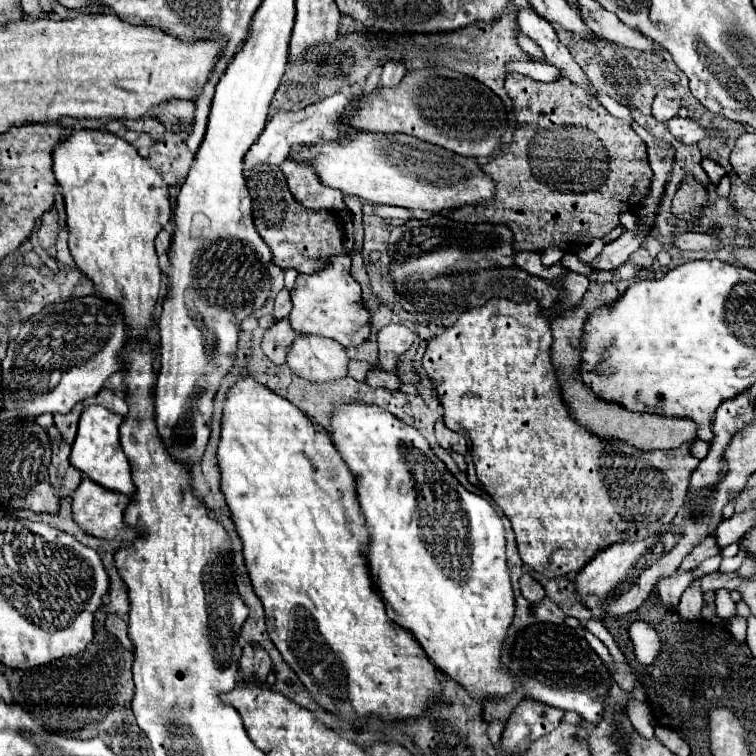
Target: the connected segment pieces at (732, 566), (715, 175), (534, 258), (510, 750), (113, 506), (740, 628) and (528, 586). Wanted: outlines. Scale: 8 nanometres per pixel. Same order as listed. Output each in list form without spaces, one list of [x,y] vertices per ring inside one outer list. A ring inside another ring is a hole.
[[[740,548],[740,552],[734,556],[734,558],[724,558],[722,564],[720,564],[720,570],[722,572],[736,572],[740,566],[742,566],[742,560],[746,558],[748,554],[744,552],[744,548]]]
[[[704,158],[704,160],[702,160],[702,166],[704,166],[706,174],[710,176],[710,182],[712,182],[712,184],[718,184],[720,178],[726,174],[726,170],[724,170],[718,162],[714,162],[714,160],[710,160],[710,158]]]
[[[534,251],[519,252],[515,257],[514,265],[545,280],[552,280],[556,276],[560,278],[560,274],[566,272],[560,264],[554,264],[552,268],[544,267],[541,262],[540,253]]]
[[[524,698],[508,718],[502,732],[502,754],[524,754],[532,740],[552,732],[562,716],[564,712],[558,708],[548,708],[548,704]]]
[[[84,478],[72,496],[72,518],[82,528],[82,532],[86,532],[88,536],[96,536],[102,540],[132,542],[138,534],[128,530],[124,524],[124,510],[128,506],[128,502],[130,502],[128,496],[118,494],[118,492],[110,492],[110,490],[102,488],[100,484],[92,482],[90,478]]]
[[[734,618],[732,622],[730,622],[730,632],[732,632],[732,636],[738,640],[738,642],[744,642],[746,640],[746,620],[744,618]]]
[[[524,574],[520,578],[520,590],[528,602],[540,602],[544,598],[544,588],[530,574]]]

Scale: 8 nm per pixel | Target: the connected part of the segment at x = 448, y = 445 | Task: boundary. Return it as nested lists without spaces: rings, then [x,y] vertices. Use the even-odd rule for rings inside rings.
[[[438,422],[436,424],[436,440],[438,440],[438,444],[444,448],[444,450],[454,450],[454,440],[456,440],[456,432],[452,432],[452,430],[448,430],[446,426],[444,426],[444,422]]]

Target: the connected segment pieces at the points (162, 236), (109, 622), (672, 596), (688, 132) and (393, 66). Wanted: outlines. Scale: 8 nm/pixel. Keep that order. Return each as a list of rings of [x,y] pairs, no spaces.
[[[160,230],[158,232],[158,236],[156,236],[156,254],[158,256],[164,256],[166,254],[166,250],[170,248],[170,232],[168,230]]]
[[[108,614],[108,618],[106,618],[106,630],[112,632],[128,650],[134,648],[132,642],[130,642],[130,638],[128,638],[128,624],[122,618],[118,618],[114,614]]]
[[[676,572],[668,578],[662,578],[656,586],[656,592],[660,594],[660,600],[662,604],[678,604],[682,592],[690,586],[690,580],[692,580],[692,572]]]
[[[674,116],[674,118],[668,120],[666,124],[668,124],[670,132],[672,132],[678,140],[682,140],[682,142],[686,142],[686,144],[696,144],[696,142],[700,142],[700,140],[704,140],[704,138],[728,138],[728,134],[726,134],[724,130],[704,128],[704,126],[700,126],[698,122],[690,120],[690,118],[678,118],[678,116]]]
[[[388,60],[386,66],[384,66],[384,72],[382,72],[382,78],[380,78],[380,86],[396,86],[402,76],[404,76],[404,66],[396,60]]]

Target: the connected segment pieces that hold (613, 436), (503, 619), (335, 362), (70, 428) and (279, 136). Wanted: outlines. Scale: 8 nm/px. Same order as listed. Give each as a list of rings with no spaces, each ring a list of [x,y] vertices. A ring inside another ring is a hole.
[[[590,282],[588,292],[584,294],[584,300],[580,300],[580,304],[576,308],[572,308],[568,314],[564,312],[562,316],[550,320],[550,328],[552,328],[552,336],[554,336],[554,348],[550,348],[550,356],[552,356],[552,364],[554,364],[554,372],[560,384],[560,394],[564,404],[568,406],[568,410],[572,412],[572,418],[582,424],[584,428],[588,428],[588,432],[600,436],[602,440],[620,440],[626,442],[638,450],[670,450],[670,448],[678,448],[682,444],[694,442],[696,440],[696,424],[688,418],[668,418],[668,416],[656,416],[656,414],[636,414],[630,412],[626,408],[620,408],[618,404],[608,404],[600,398],[596,398],[582,382],[580,378],[580,346],[582,346],[582,326],[588,318],[588,314],[594,308],[612,304],[618,298],[618,290],[614,282],[604,282],[604,284],[596,284]]]
[[[358,402],[342,404],[340,410],[336,412],[336,416],[332,418],[330,438],[332,438],[334,446],[338,448],[340,456],[344,458],[344,462],[348,464],[350,472],[356,478],[358,500],[360,500],[360,506],[362,506],[362,514],[366,516],[366,526],[370,530],[370,552],[368,552],[370,574],[372,574],[372,580],[374,580],[380,596],[386,602],[388,618],[392,622],[400,624],[404,630],[408,630],[420,642],[420,646],[426,650],[432,664],[438,670],[442,670],[446,676],[452,676],[456,682],[460,682],[460,686],[468,688],[470,696],[476,696],[478,700],[488,700],[488,696],[504,698],[504,696],[512,694],[516,684],[514,684],[512,676],[506,672],[506,668],[502,666],[500,658],[502,658],[504,642],[508,638],[508,628],[510,628],[512,618],[514,618],[516,604],[514,604],[514,590],[512,590],[510,572],[508,572],[508,566],[506,566],[506,532],[504,532],[500,516],[494,512],[494,508],[482,496],[476,496],[476,494],[468,492],[464,486],[460,486],[460,482],[450,474],[450,470],[444,466],[444,462],[440,458],[436,458],[436,454],[430,450],[424,436],[420,432],[416,432],[416,428],[410,428],[408,424],[400,422],[392,414],[384,412],[382,408],[368,406],[368,404],[358,404]]]
[[[300,336],[294,340],[288,352],[288,366],[300,378],[326,384],[348,374],[348,354],[346,350],[322,336]]]
[[[76,404],[68,414],[54,414],[54,426],[62,432],[62,438],[72,444],[74,436],[76,436],[76,428],[78,428],[78,418],[82,414],[84,406]]]
[[[336,92],[334,96],[328,96],[312,106],[306,106],[304,110],[300,112],[280,112],[276,114],[264,128],[264,132],[258,136],[258,140],[252,144],[252,148],[246,152],[244,156],[244,176],[248,178],[248,172],[252,172],[252,168],[256,168],[258,164],[266,162],[266,164],[274,164],[274,166],[280,166],[290,148],[294,144],[312,144],[312,142],[318,142],[318,140],[332,140],[336,134],[338,134],[338,118],[336,114],[342,112],[344,108],[348,108],[350,100],[342,94],[342,92]]]

